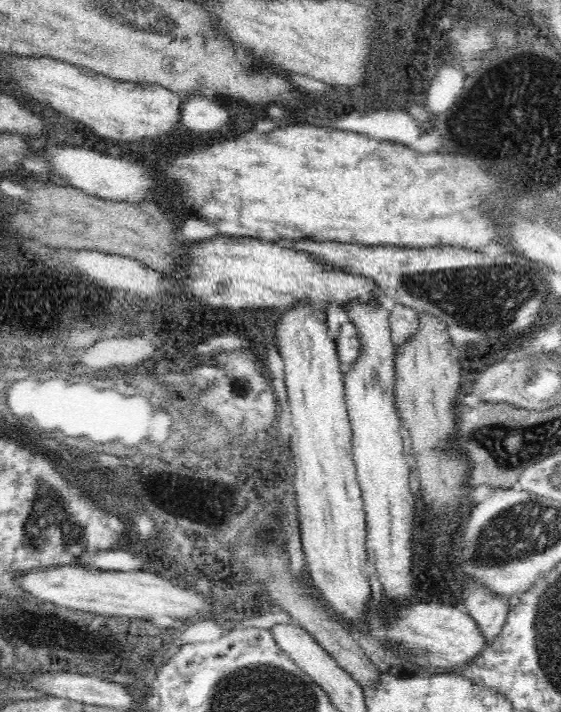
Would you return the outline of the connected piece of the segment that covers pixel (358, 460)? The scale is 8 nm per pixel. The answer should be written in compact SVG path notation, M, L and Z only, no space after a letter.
M352 302L343 306L348 320L356 327L359 334L360 354L352 368L343 375L345 399L352 425L353 460L357 469L357 482L363 497L363 509L367 520L367 551L375 562L380 582L384 584L386 598L390 603L402 602L412 596L412 534L414 528L414 494L410 488L410 462L406 461L400 437L400 426L396 415L395 399L395 354L388 311L382 303Z

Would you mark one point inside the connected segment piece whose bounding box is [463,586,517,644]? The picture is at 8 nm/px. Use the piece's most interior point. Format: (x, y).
(490, 612)

